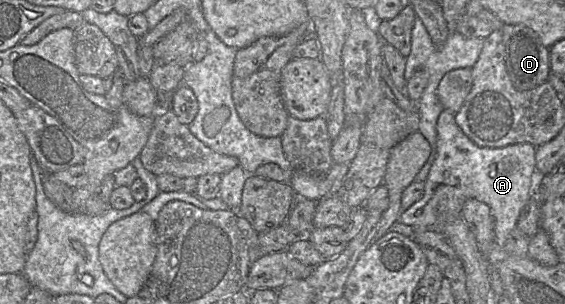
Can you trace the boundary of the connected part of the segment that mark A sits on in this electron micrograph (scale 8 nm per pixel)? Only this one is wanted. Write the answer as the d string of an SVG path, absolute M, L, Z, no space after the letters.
M444 110L439 115L436 130L436 158L424 181L424 194L400 213L398 221L418 231L443 233L448 223L461 217L466 200L476 199L489 206L494 220L494 242L504 247L534 191L538 175L536 147L529 143L498 148L479 147L460 129L455 113L450 110Z

